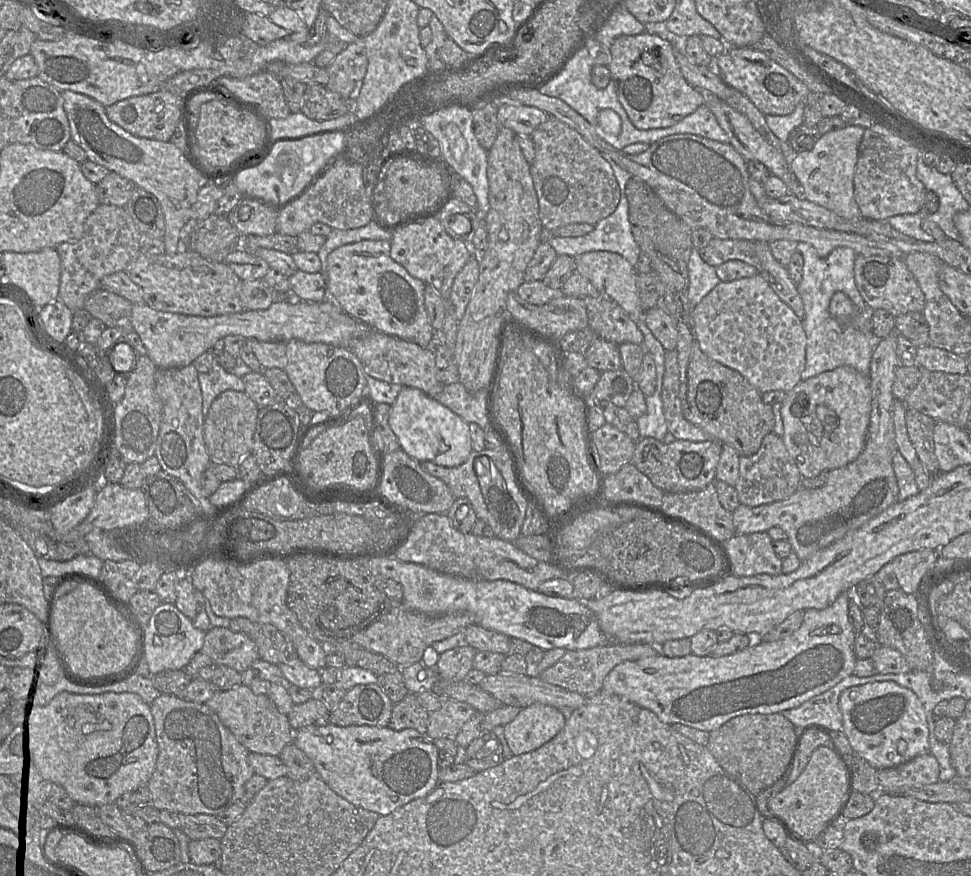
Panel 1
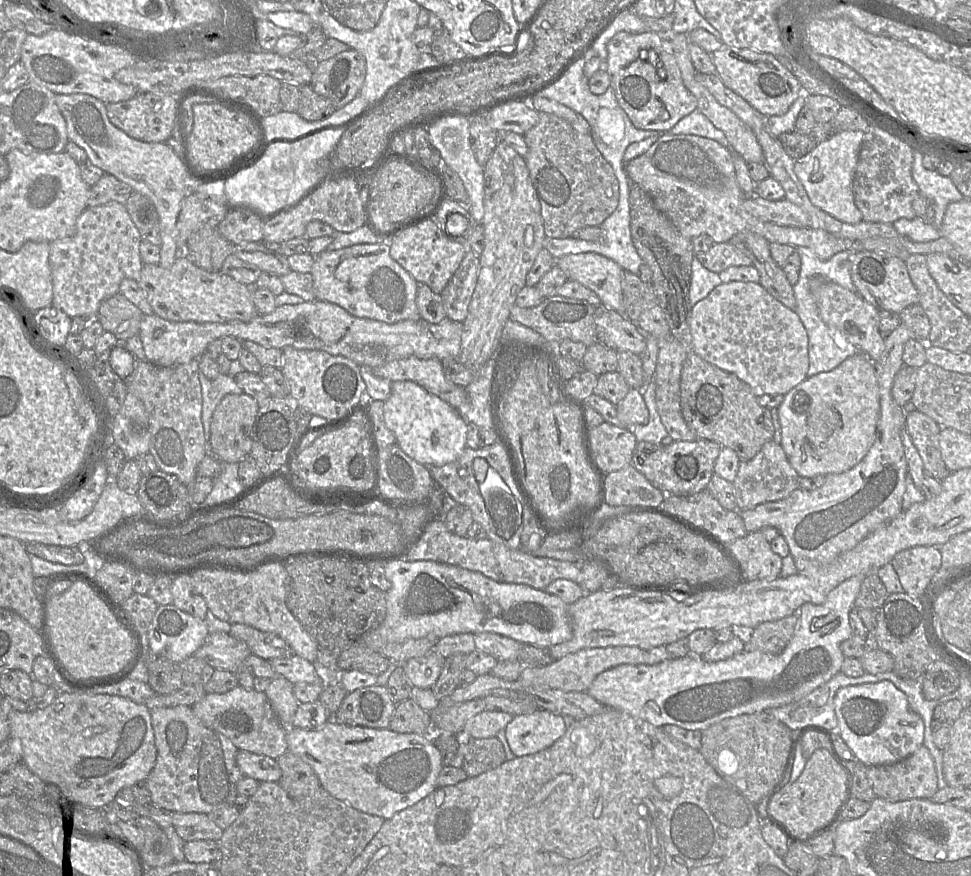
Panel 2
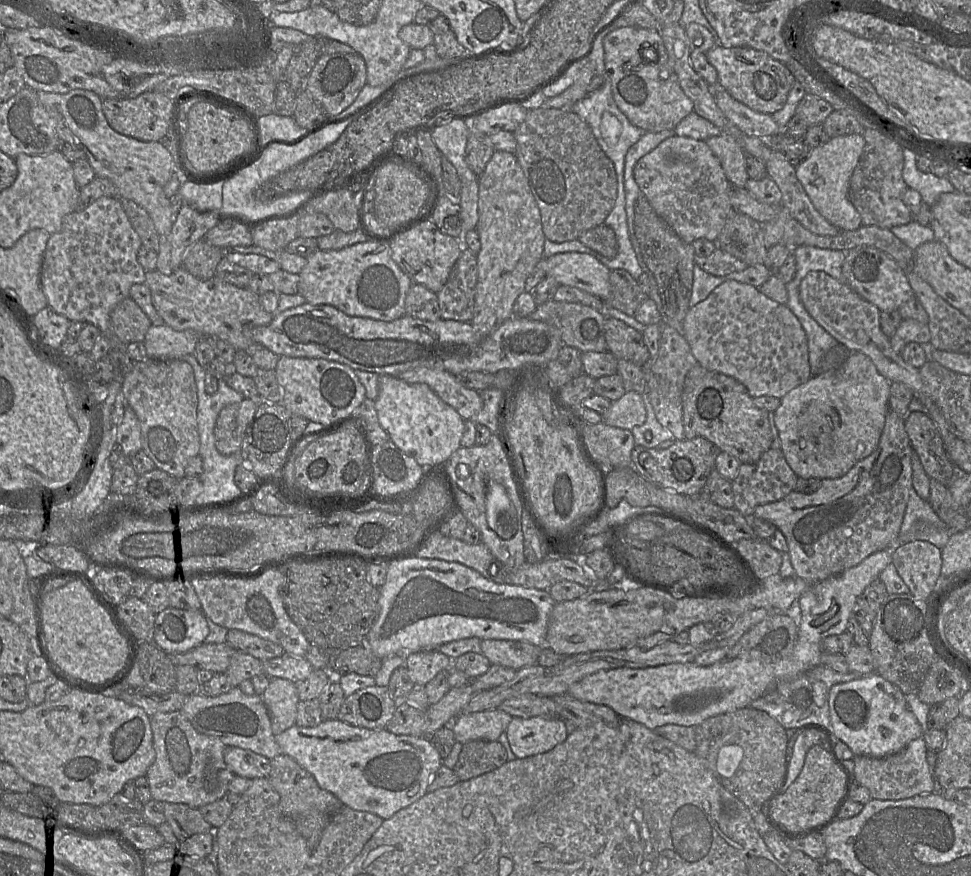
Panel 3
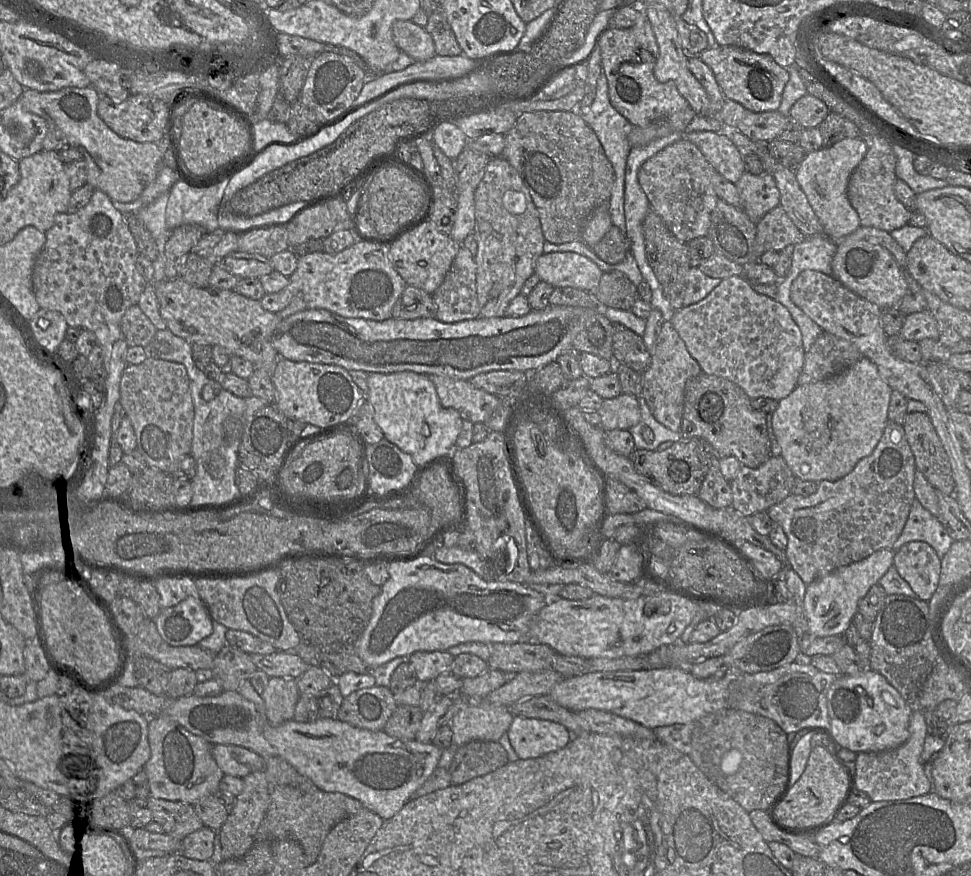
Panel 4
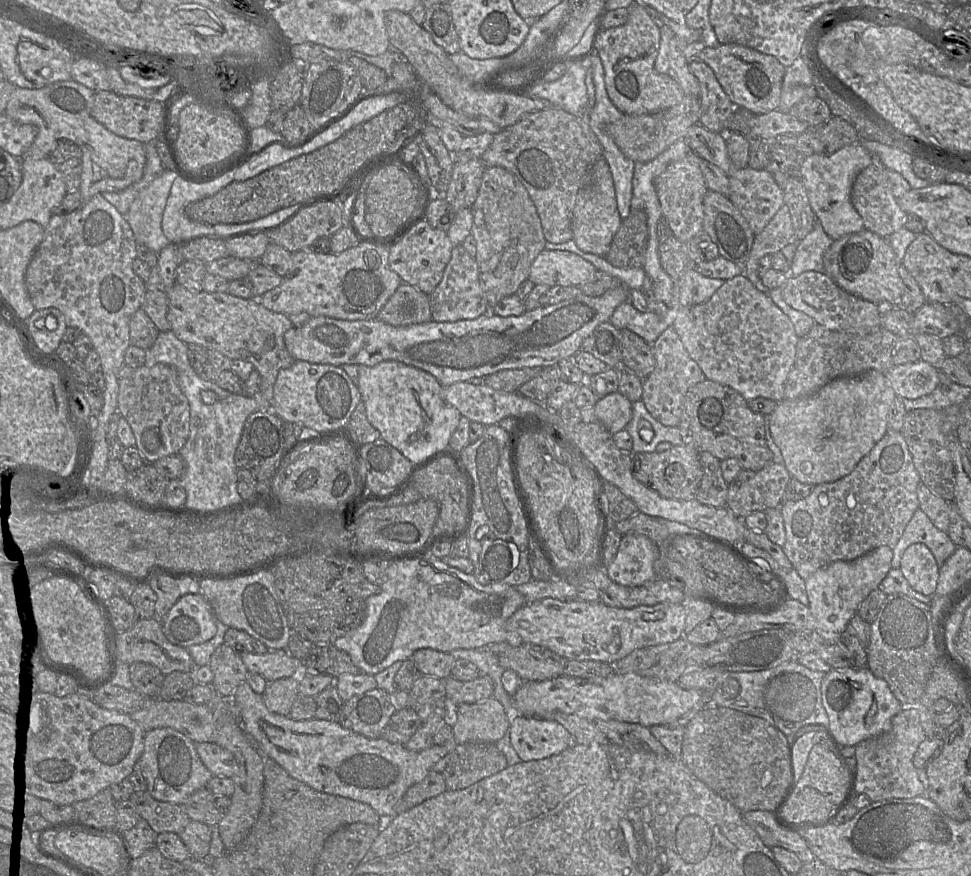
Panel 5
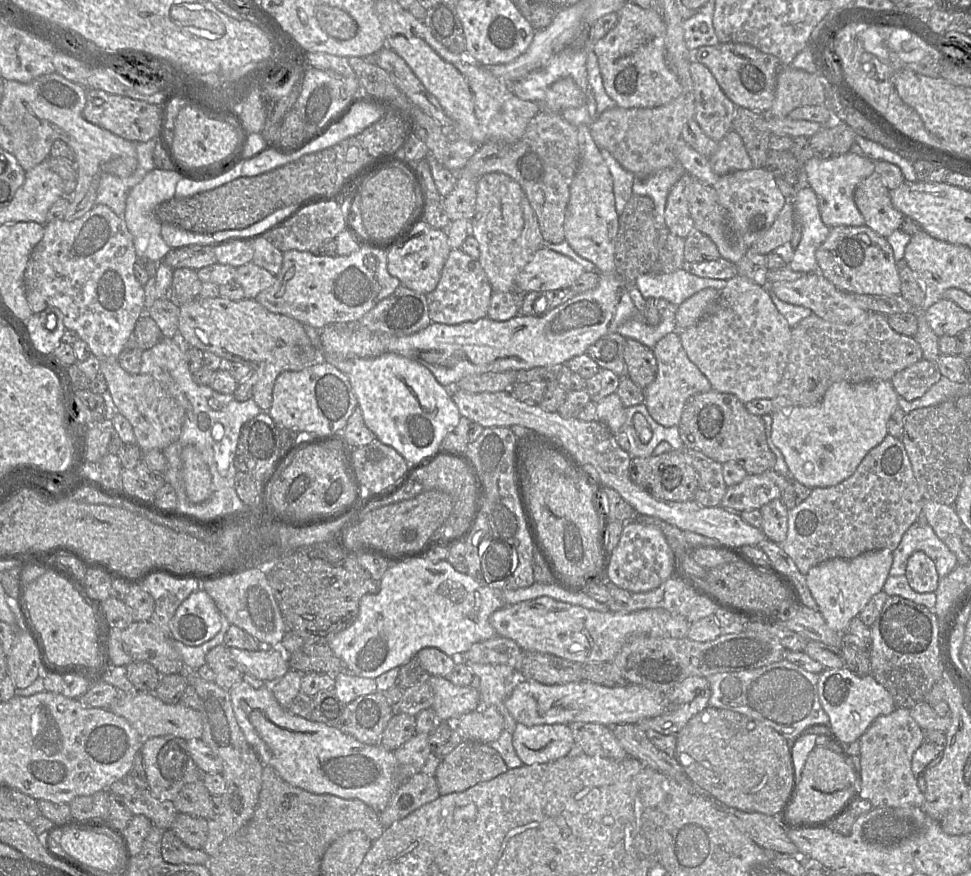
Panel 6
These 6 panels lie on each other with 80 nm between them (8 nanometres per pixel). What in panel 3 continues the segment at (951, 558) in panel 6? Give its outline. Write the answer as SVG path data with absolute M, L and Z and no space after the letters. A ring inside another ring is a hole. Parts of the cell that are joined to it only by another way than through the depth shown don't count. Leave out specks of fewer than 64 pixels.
M910 489L904 519L897 537L897 545L912 541L928 541L942 549L951 536L946 524L939 518L928 501Z

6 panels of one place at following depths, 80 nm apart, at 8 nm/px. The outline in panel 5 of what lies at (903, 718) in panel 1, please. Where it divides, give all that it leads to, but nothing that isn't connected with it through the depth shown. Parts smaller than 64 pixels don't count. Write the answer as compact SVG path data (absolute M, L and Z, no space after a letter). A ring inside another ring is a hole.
M868 667L832 668L823 678L821 694L829 718L828 733L841 746L856 746L861 741L888 732L892 718L903 707L888 684L874 676Z

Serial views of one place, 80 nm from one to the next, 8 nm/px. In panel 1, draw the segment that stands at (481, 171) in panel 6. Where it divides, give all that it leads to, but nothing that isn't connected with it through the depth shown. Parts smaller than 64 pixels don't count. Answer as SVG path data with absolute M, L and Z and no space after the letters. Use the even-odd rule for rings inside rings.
M553 116L531 134L535 157L530 173L539 203L539 218L547 230L575 223L595 225L620 202L620 188L611 165L576 130Z

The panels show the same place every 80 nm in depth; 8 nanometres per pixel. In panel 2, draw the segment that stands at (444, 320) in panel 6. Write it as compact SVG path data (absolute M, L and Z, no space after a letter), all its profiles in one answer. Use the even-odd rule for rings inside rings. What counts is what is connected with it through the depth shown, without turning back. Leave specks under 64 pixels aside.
M468 249L460 266L440 293L446 317L454 322L462 323L467 317L479 273L479 256Z

